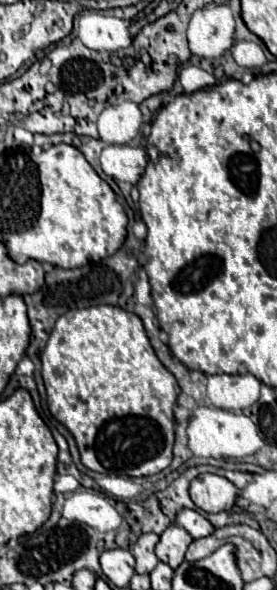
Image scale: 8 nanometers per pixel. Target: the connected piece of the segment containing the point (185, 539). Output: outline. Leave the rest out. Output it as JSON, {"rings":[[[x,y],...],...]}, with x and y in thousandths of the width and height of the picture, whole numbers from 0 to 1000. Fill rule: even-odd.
{"rings":[[[621,886],[578,907],[578,917],[563,924],[563,944],[578,951],[592,951],[599,958],[614,958],[621,964],[635,964],[664,951],[664,937],[686,920],[693,920],[693,910],[679,907],[679,900],[657,897],[650,890]]]}

